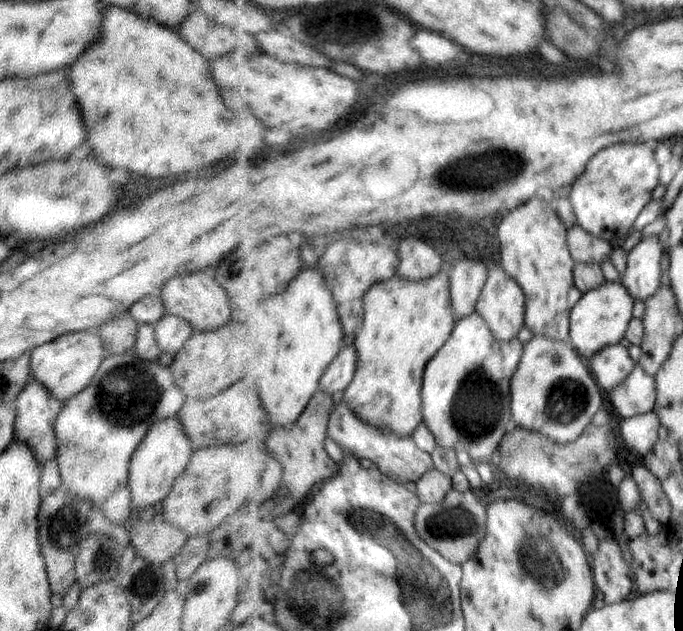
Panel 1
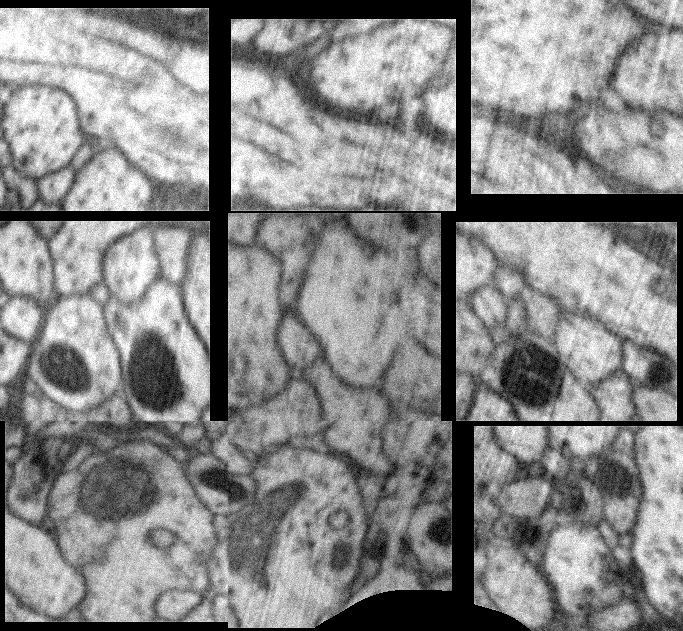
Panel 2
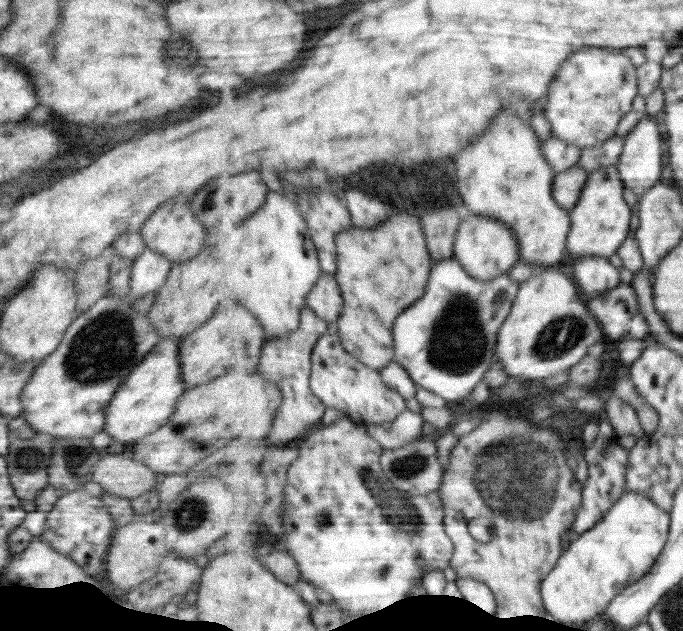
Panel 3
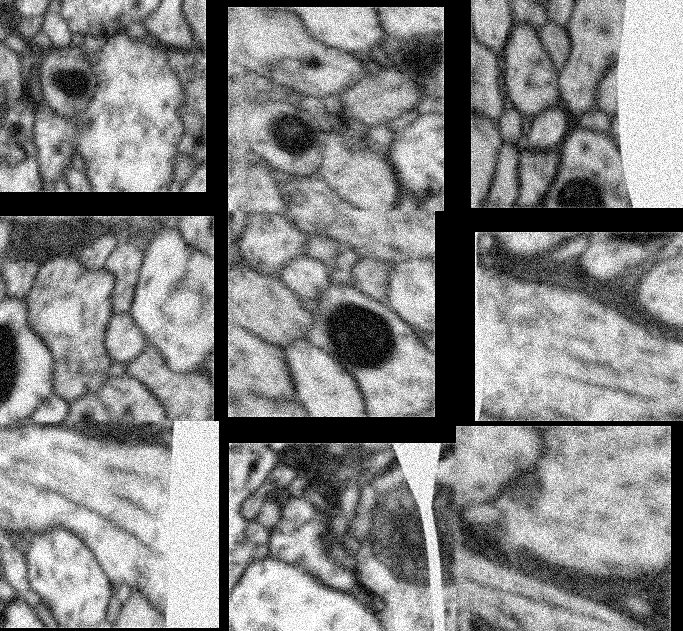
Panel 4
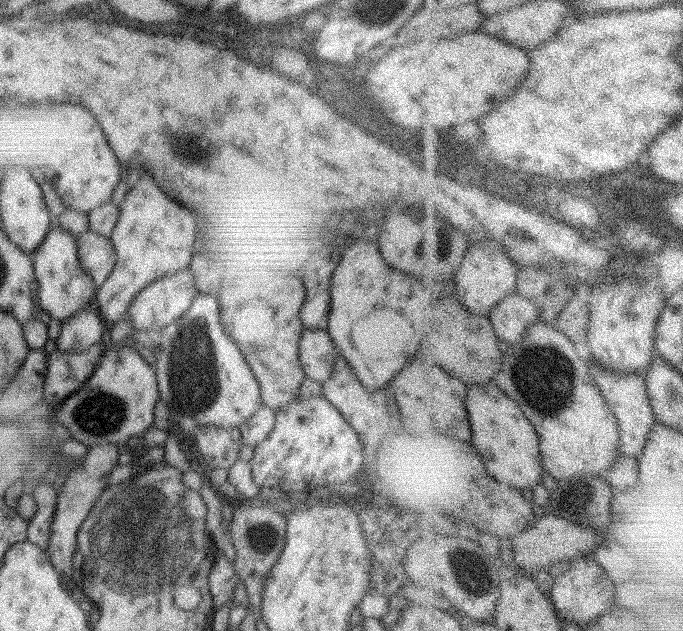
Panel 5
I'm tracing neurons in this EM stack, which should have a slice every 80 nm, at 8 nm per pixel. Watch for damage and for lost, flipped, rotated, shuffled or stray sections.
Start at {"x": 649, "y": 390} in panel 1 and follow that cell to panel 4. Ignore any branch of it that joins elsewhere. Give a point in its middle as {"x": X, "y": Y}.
{"x": 537, "y": 171}

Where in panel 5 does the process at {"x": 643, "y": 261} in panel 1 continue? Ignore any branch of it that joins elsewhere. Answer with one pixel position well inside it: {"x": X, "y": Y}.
{"x": 20, "y": 201}

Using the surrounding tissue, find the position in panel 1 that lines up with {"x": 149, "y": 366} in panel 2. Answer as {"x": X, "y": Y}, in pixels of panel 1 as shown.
{"x": 481, "y": 389}

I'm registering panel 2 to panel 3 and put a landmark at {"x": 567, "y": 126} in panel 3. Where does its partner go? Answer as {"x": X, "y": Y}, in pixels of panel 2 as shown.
{"x": 60, "y": 153}

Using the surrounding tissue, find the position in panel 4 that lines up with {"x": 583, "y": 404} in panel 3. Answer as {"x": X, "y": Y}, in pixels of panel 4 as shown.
{"x": 328, "y": 479}

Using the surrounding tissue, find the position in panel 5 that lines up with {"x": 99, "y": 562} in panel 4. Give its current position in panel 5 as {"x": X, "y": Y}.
{"x": 107, "y": 148}

